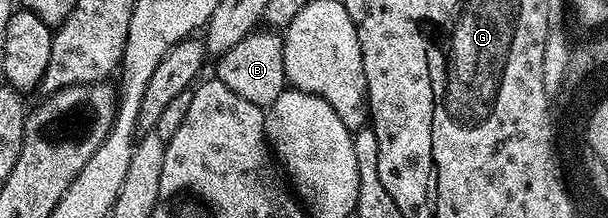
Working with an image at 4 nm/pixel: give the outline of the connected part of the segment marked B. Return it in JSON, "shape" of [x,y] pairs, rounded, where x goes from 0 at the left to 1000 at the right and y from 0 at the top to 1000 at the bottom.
{"shape":[[[419,133],[413,142],[410,161],[388,188],[388,206],[382,206],[370,243],[357,257],[355,289],[359,289],[357,362],[368,390],[375,390],[375,408],[382,408],[382,427],[401,445],[401,463],[414,463],[414,482],[423,491],[441,500],[454,463],[454,445],[461,445],[461,427],[472,413],[464,161],[456,138]]]}

